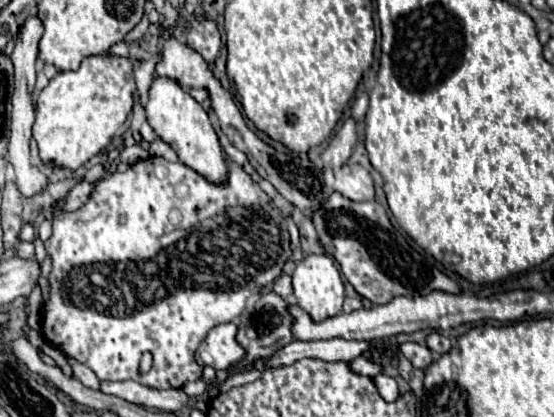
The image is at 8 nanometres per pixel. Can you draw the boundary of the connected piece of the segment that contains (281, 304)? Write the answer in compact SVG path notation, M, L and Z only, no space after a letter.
M265 293L259 295L253 303L249 303L249 307L243 311L241 319L239 319L239 329L237 329L237 343L245 349L243 359L229 367L229 371L251 371L253 365L257 365L259 361L269 359L273 353L277 353L281 349L281 345L285 345L287 337L291 337L291 341L295 341L293 337L293 315L289 313L289 303L277 295L277 293Z

